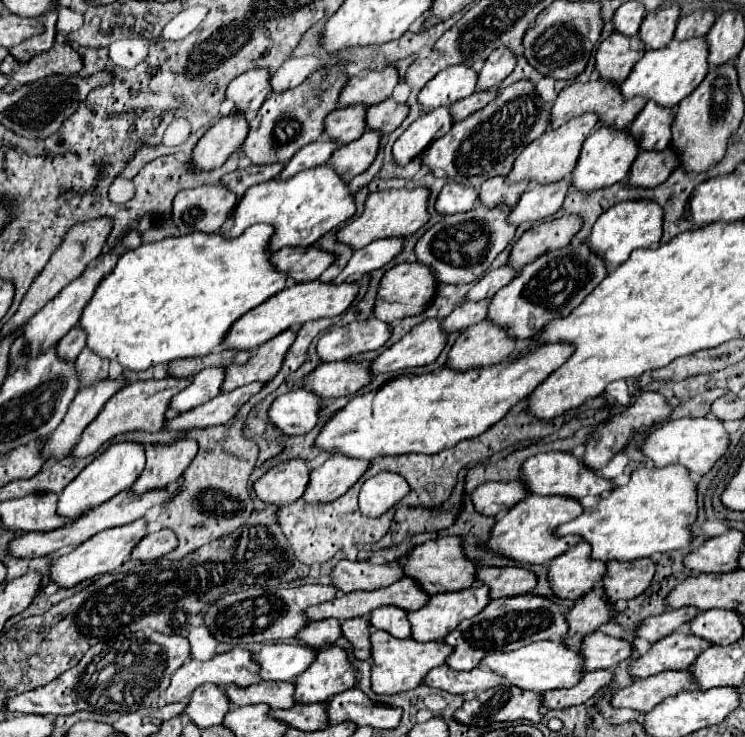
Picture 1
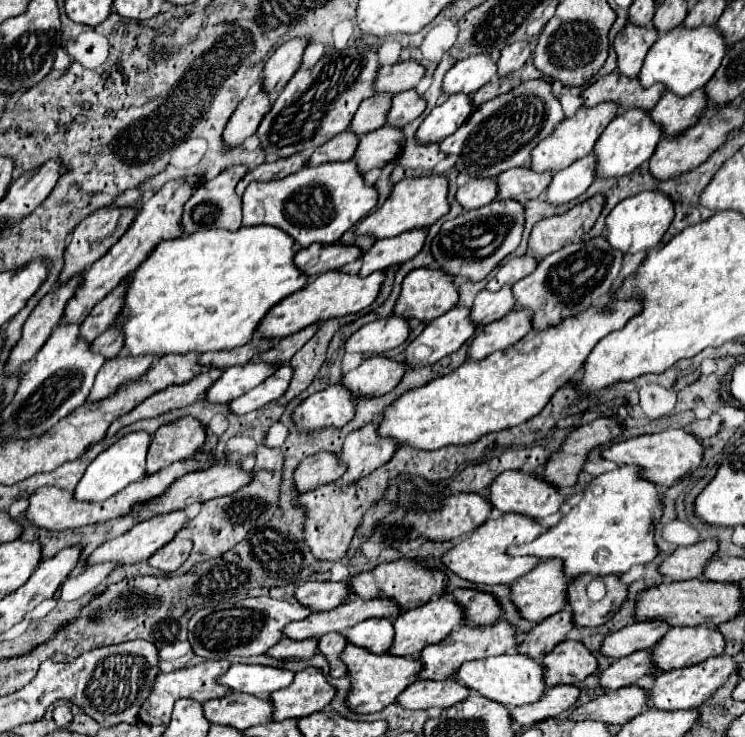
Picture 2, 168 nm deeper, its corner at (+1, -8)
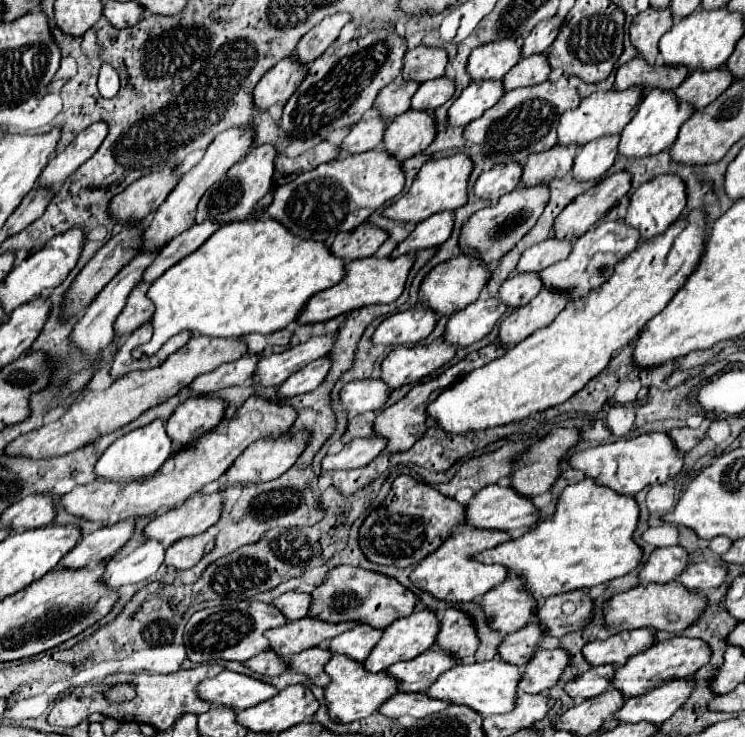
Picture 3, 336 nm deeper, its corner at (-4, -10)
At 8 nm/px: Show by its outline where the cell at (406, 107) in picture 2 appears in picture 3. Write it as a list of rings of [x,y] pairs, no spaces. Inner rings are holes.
[[[437,78],[429,80],[419,86],[419,90],[411,98],[411,108],[413,110],[423,110],[423,112],[433,112],[435,108],[443,106],[451,96],[453,96],[455,84],[453,80]]]

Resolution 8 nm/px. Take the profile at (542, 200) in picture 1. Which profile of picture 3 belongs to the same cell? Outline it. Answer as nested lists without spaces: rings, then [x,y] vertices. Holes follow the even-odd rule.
[[[619,134],[611,138],[601,138],[599,142],[589,142],[575,156],[571,176],[577,182],[591,182],[603,178],[603,174],[613,166],[617,156]]]

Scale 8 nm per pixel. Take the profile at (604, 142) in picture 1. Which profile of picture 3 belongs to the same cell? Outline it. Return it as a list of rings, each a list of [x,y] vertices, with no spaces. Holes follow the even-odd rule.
[[[663,90],[647,92],[639,104],[637,114],[631,118],[631,122],[621,132],[619,156],[645,158],[645,156],[667,150],[675,142],[681,124],[691,116],[691,112],[693,112],[691,106],[683,106],[683,102],[675,102],[673,92],[663,92]]]

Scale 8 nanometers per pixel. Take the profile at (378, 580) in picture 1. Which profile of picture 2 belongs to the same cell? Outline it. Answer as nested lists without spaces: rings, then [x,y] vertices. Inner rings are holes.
[[[306,582],[296,588],[294,598],[312,612],[332,610],[348,598],[346,582]]]

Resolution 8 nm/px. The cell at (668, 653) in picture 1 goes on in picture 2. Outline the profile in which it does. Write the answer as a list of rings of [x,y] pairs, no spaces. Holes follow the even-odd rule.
[[[646,650],[634,652],[626,658],[614,660],[606,670],[602,670],[598,674],[598,684],[604,690],[616,690],[622,686],[630,686],[634,684],[638,678],[648,676],[648,678],[656,678],[656,670],[650,662],[650,654]]]

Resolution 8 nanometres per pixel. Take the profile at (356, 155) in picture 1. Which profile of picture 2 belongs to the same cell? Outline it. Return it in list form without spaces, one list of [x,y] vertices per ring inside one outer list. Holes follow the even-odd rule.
[[[382,126],[370,134],[364,134],[360,138],[360,144],[356,148],[354,162],[366,174],[372,168],[384,168],[388,162],[396,160],[400,148],[402,148],[402,128],[396,126]]]

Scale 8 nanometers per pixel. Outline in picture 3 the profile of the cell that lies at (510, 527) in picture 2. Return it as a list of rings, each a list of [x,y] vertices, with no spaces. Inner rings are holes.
[[[465,526],[463,530],[457,530],[455,536],[447,538],[447,542],[439,546],[439,550],[435,550],[431,556],[419,562],[419,566],[411,574],[411,582],[417,588],[427,590],[435,598],[441,598],[447,602],[459,602],[459,600],[469,602],[469,600],[483,598],[493,586],[499,586],[499,582],[503,582],[509,572],[501,564],[483,564],[475,556],[481,550],[495,548],[507,540],[511,540],[511,534],[505,530],[477,530],[473,526]]]

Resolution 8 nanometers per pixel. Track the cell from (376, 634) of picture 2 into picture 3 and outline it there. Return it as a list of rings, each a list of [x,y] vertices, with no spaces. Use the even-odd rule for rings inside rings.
[[[361,624],[361,626],[355,626],[353,630],[347,630],[335,636],[327,646],[333,654],[347,654],[353,660],[365,662],[381,636],[383,636],[383,630],[377,630],[369,624]]]

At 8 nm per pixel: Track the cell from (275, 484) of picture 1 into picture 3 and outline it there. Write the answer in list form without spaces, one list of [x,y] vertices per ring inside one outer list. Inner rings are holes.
[[[357,438],[343,446],[337,454],[327,454],[321,462],[323,472],[333,470],[355,470],[361,466],[367,466],[373,458],[379,456],[379,452],[385,448],[385,442],[381,438]]]

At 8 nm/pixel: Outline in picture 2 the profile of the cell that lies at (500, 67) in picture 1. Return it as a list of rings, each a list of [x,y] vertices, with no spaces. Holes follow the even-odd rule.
[[[520,40],[520,42],[514,42],[514,44],[506,46],[502,50],[500,60],[498,60],[498,76],[518,72],[522,68],[522,64],[528,60],[530,54],[532,54],[532,50],[530,50],[528,40]]]

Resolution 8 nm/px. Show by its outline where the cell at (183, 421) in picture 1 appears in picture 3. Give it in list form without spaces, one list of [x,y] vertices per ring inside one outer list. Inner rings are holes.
[[[319,358],[317,362],[307,364],[303,370],[291,374],[283,384],[279,384],[277,398],[287,400],[287,398],[315,390],[315,386],[319,386],[319,382],[323,382],[329,366],[331,366],[331,362],[327,358]]]

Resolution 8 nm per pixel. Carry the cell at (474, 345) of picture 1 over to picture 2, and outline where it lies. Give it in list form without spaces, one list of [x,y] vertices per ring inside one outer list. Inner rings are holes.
[[[512,310],[498,322],[486,324],[472,340],[468,356],[472,360],[484,360],[496,350],[506,350],[530,332],[530,312]]]

